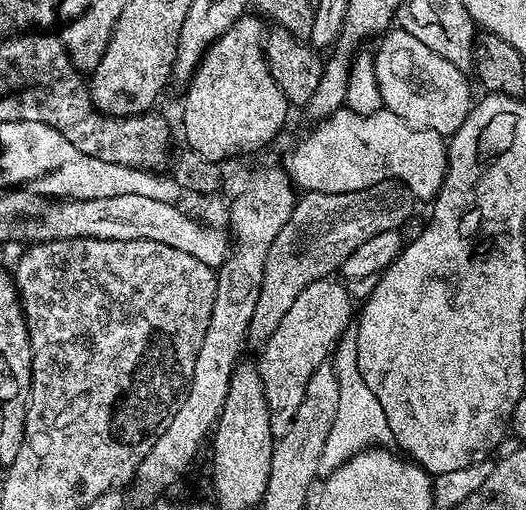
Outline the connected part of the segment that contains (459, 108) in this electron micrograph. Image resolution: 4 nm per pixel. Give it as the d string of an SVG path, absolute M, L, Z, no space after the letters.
M392 28L382 34L379 43L379 50L374 50L373 56L383 108L393 111L393 115L415 129L428 129L444 135L457 132L471 113L473 104L468 74L449 63L449 59L441 59L441 55L429 51L421 39L413 39L413 35L404 29Z

